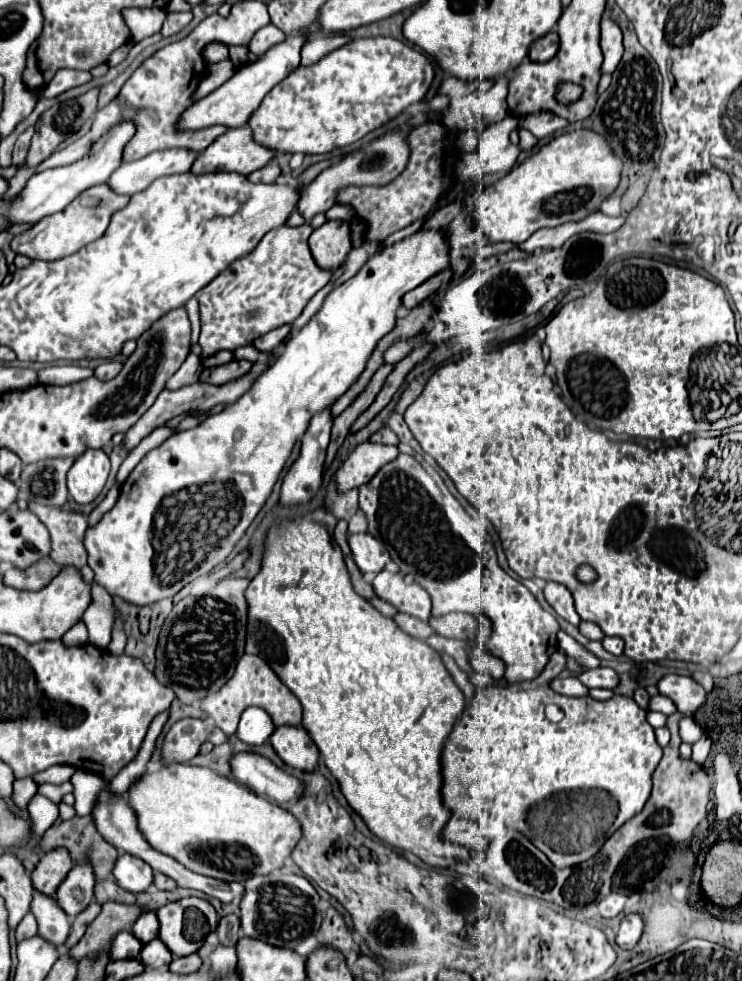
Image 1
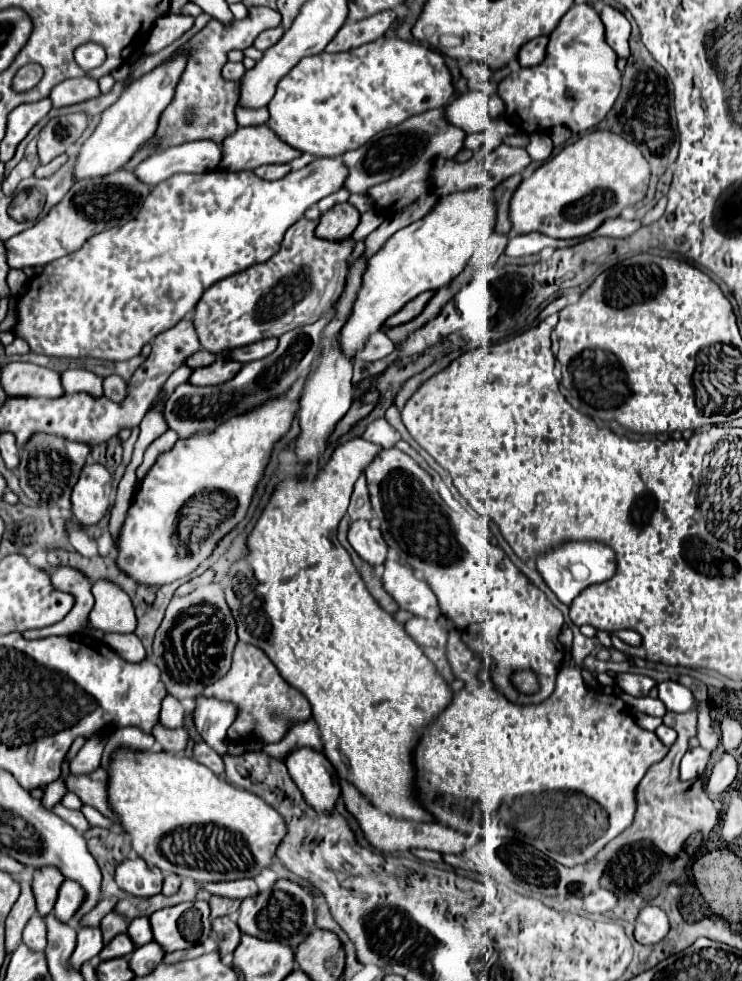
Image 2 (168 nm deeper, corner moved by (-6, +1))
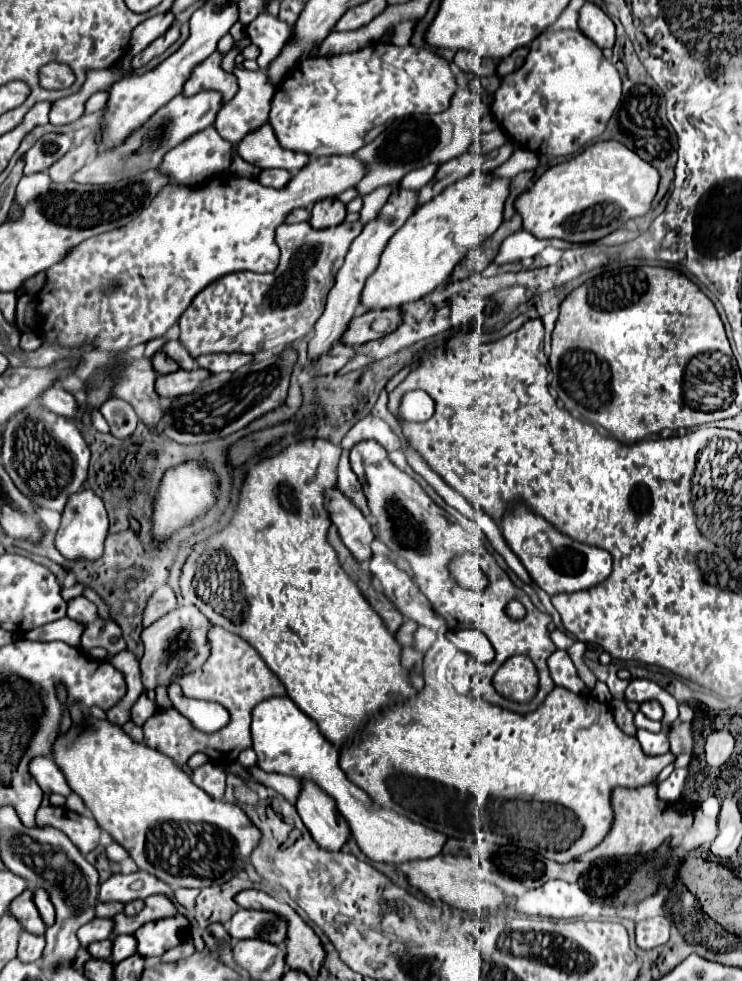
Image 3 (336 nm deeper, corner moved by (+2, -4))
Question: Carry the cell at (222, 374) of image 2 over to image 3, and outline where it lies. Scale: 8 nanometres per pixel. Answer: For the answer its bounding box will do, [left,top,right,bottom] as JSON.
[156,368,212,398]

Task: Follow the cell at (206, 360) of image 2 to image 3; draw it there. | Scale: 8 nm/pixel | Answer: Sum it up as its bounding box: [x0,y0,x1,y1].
[152,352,180,374]

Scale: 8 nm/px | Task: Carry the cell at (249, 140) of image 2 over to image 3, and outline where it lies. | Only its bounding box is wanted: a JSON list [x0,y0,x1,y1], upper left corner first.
[234,124,308,174]

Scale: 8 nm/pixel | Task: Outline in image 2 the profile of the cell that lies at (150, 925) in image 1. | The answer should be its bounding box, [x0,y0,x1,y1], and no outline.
[128,917,152,947]

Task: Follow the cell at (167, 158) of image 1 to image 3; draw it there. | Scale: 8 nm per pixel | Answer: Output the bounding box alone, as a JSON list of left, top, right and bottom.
[158,126,232,186]

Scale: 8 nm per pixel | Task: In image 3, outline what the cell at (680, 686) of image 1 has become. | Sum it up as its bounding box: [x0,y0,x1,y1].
[640,700,664,720]

